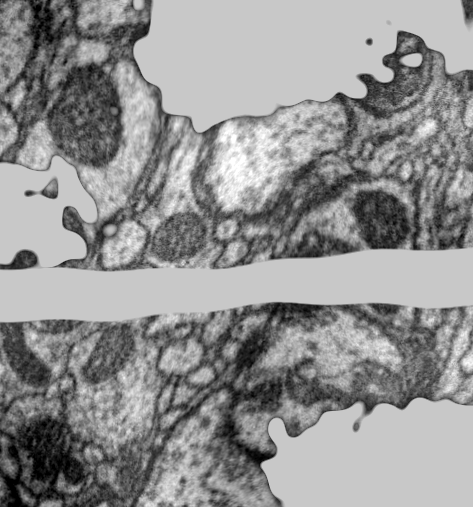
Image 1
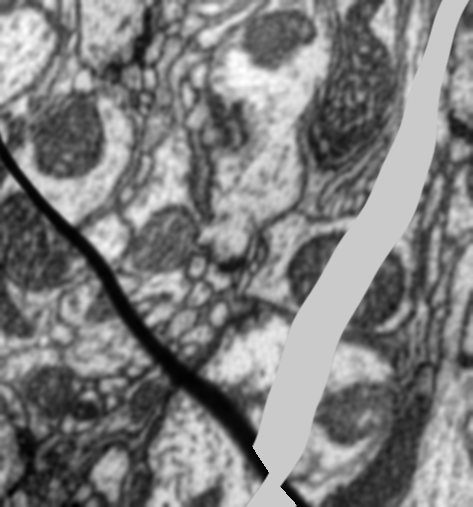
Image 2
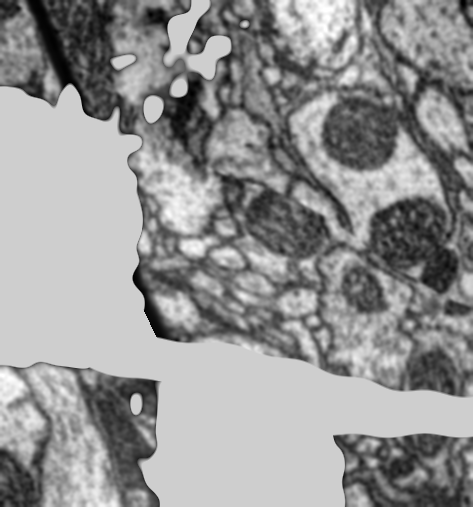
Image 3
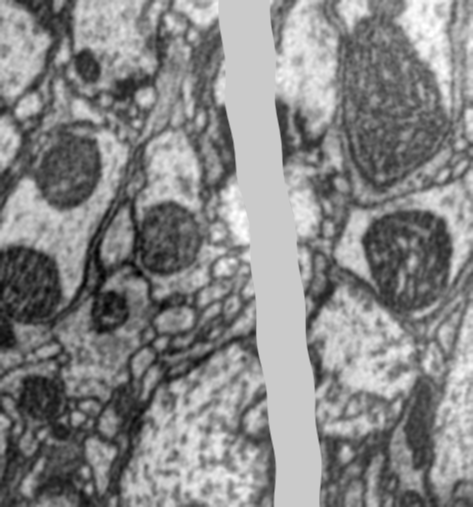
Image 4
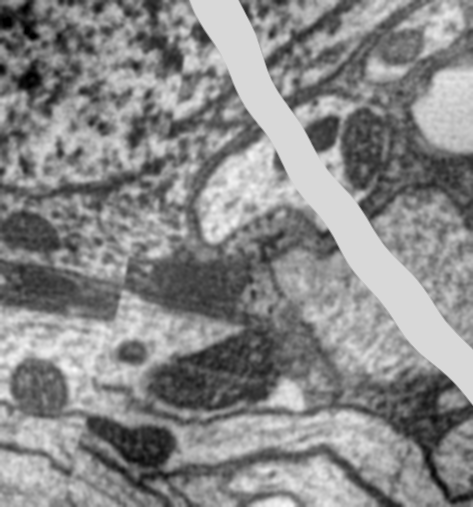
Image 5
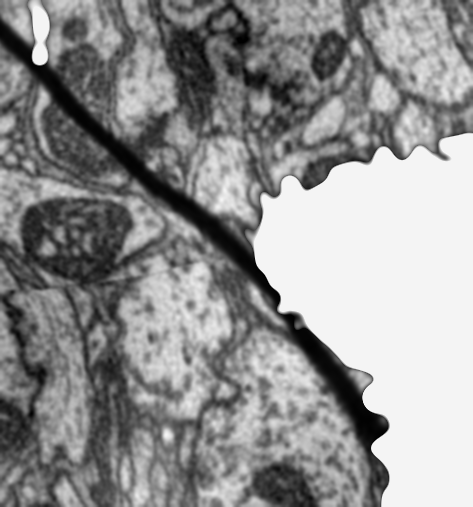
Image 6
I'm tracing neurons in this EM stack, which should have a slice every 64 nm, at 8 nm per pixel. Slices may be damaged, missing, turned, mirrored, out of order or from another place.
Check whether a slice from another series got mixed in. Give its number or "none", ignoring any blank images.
5

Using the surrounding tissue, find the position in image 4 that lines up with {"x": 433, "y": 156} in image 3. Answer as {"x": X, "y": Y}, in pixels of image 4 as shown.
{"x": 2, "y": 188}

